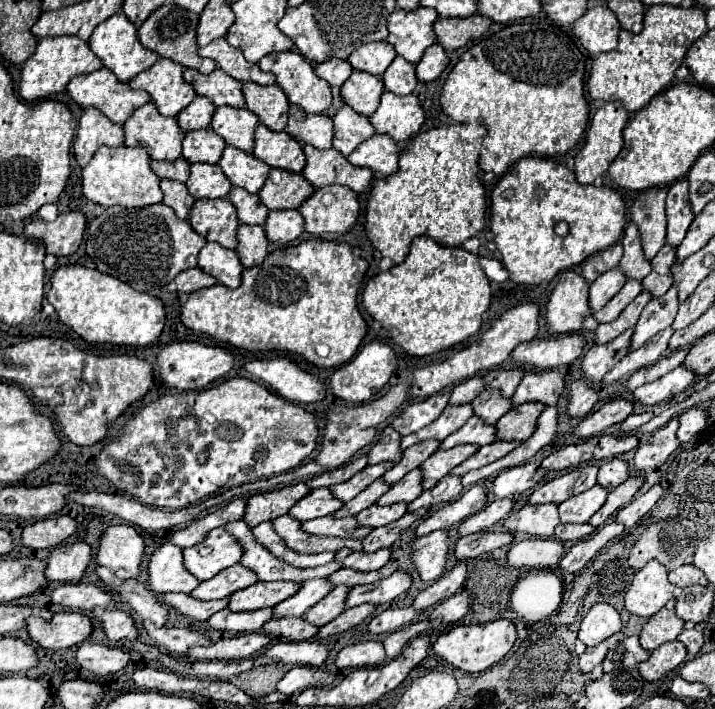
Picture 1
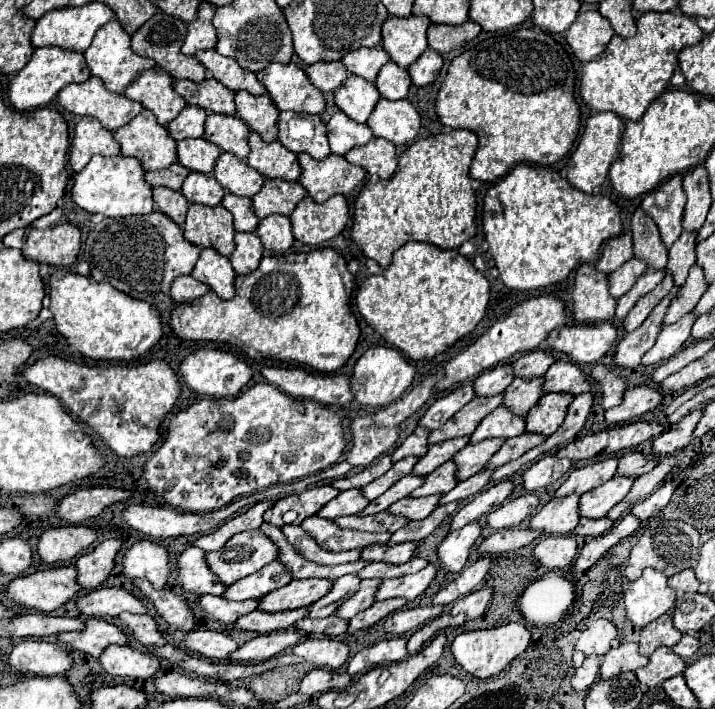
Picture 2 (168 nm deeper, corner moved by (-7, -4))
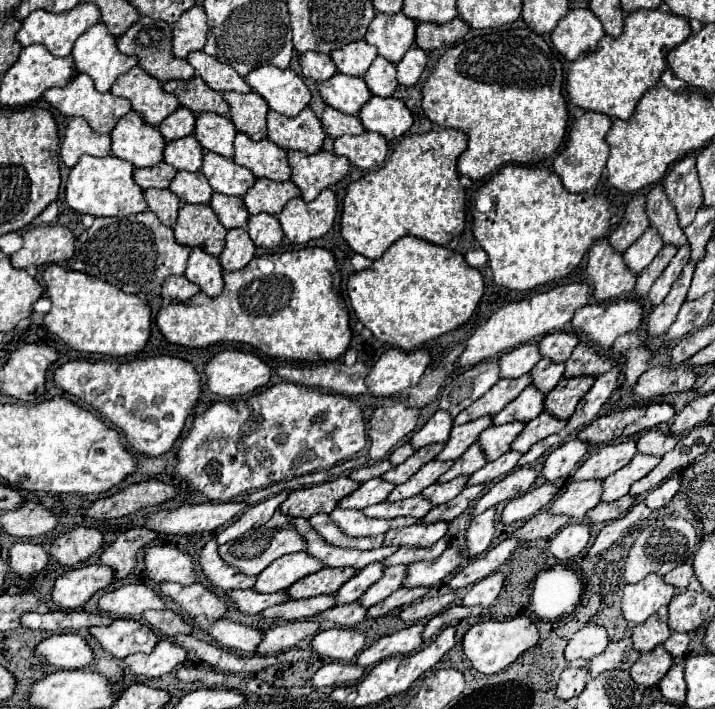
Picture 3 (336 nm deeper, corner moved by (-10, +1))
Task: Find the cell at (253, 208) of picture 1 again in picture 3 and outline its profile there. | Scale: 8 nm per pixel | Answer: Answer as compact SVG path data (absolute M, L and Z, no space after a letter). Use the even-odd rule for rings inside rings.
M214 193L212 195L212 201L210 201L210 207L216 211L220 223L228 229L234 229L234 227L246 227L248 223L248 209L244 207L244 201L242 197L232 197L232 195L220 195L220 193Z

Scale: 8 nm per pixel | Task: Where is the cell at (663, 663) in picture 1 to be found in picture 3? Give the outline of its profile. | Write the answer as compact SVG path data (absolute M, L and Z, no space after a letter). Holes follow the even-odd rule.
M656 645L652 651L644 653L630 669L630 675L632 679L638 683L638 685L646 685L646 687L652 687L656 685L664 675L666 671L674 665L674 659L672 655L668 655L668 651L664 651L664 645Z

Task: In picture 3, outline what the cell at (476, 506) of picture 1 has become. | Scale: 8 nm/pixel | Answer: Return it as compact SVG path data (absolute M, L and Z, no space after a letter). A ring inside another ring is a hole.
M522 467L520 471L516 469L516 471L508 473L502 481L498 481L492 489L488 489L478 499L478 503L472 509L472 515L480 515L482 511L486 511L486 509L490 509L502 501L510 501L514 497L524 495L532 487L534 481L536 481L536 471L528 469L528 467Z

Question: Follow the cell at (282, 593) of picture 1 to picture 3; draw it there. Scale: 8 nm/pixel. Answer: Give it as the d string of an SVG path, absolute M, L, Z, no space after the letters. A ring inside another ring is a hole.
M320 569L312 575L306 575L304 579L298 579L292 587L288 587L290 599L306 599L316 595L330 595L336 593L350 577L356 575L356 569Z

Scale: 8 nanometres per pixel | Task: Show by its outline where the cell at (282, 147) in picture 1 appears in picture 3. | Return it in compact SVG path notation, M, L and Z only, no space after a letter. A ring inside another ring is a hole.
M238 133L234 139L234 149L234 161L248 167L256 177L290 181L292 167L288 163L288 153L282 147L276 147L270 139L252 141L248 135Z

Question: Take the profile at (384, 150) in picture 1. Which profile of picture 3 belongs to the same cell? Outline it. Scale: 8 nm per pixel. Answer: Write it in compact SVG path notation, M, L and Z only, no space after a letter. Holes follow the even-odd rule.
M362 133L358 137L344 135L334 143L334 153L344 155L354 167L370 171L380 169L388 159L388 141L376 133Z

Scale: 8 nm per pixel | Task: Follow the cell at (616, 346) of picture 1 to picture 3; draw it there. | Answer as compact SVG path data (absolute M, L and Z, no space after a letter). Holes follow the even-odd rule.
M688 263L680 277L676 279L676 283L672 285L670 293L666 295L666 299L656 305L652 309L652 313L648 315L648 321L646 321L646 335L648 337L660 337L668 331L668 327L672 325L676 313L680 311L684 299L686 299L686 293L688 293L688 287L690 287L690 279L692 279L692 273L694 273L694 263Z

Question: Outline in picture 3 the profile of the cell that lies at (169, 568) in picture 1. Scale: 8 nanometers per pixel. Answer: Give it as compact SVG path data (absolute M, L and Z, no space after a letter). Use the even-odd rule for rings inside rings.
M212 539L208 541L202 551L200 551L200 567L204 577L218 589L222 591L230 591L230 589L250 589L256 581L256 577L244 575L240 571L236 571L234 567L230 567L228 563L222 561L222 557L218 555L218 543Z

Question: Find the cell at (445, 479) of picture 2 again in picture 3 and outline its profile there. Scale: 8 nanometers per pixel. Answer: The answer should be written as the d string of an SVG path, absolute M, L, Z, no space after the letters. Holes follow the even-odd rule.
M474 443L474 445L470 445L470 447L466 449L466 453L464 453L460 459L454 461L454 465L450 467L450 471L446 471L446 473L438 479L438 483L450 481L450 479L460 477L460 475L470 477L472 473L476 473L476 471L478 471L480 467L484 467L484 465L486 465L486 459L484 459L478 443Z

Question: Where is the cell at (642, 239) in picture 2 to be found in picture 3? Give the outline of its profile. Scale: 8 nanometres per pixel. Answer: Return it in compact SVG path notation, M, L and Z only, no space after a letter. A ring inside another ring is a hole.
M660 185L650 189L650 193L646 195L646 215L648 215L650 227L654 227L658 231L658 235L664 241L664 245L682 247L682 245L688 243L684 231L678 225L676 211L668 203L668 199L666 199L666 195L664 195Z

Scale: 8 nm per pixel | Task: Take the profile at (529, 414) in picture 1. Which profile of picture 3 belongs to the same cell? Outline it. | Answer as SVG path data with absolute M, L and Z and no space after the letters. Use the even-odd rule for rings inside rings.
M574 377L574 379L562 379L544 399L544 411L554 415L556 419L568 419L578 401L584 397L584 393L592 387L594 379L590 377Z

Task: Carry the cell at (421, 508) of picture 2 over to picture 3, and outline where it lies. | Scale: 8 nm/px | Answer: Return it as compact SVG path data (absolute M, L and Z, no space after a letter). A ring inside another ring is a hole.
M456 477L456 479L452 479L452 481L448 481L448 483L440 483L440 485L430 485L430 487L426 487L424 491L422 491L422 495L432 503L432 505L444 505L444 503L448 503L450 499L454 499L462 489L464 489L464 485L466 485L466 477Z

